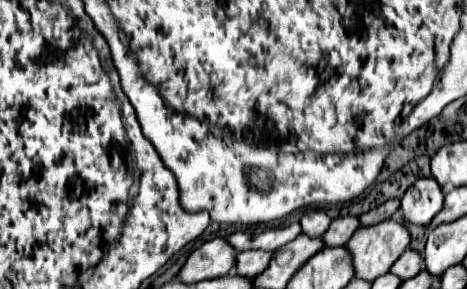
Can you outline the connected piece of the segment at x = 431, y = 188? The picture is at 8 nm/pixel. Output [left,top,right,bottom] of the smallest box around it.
[402,177,444,225]

